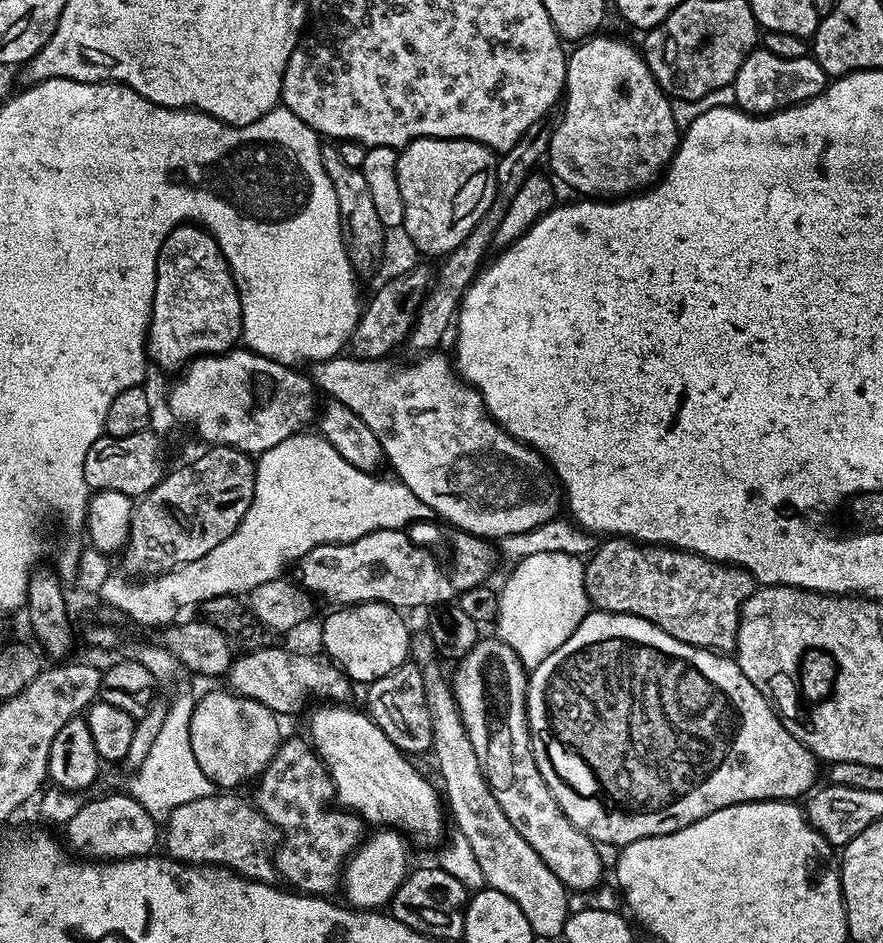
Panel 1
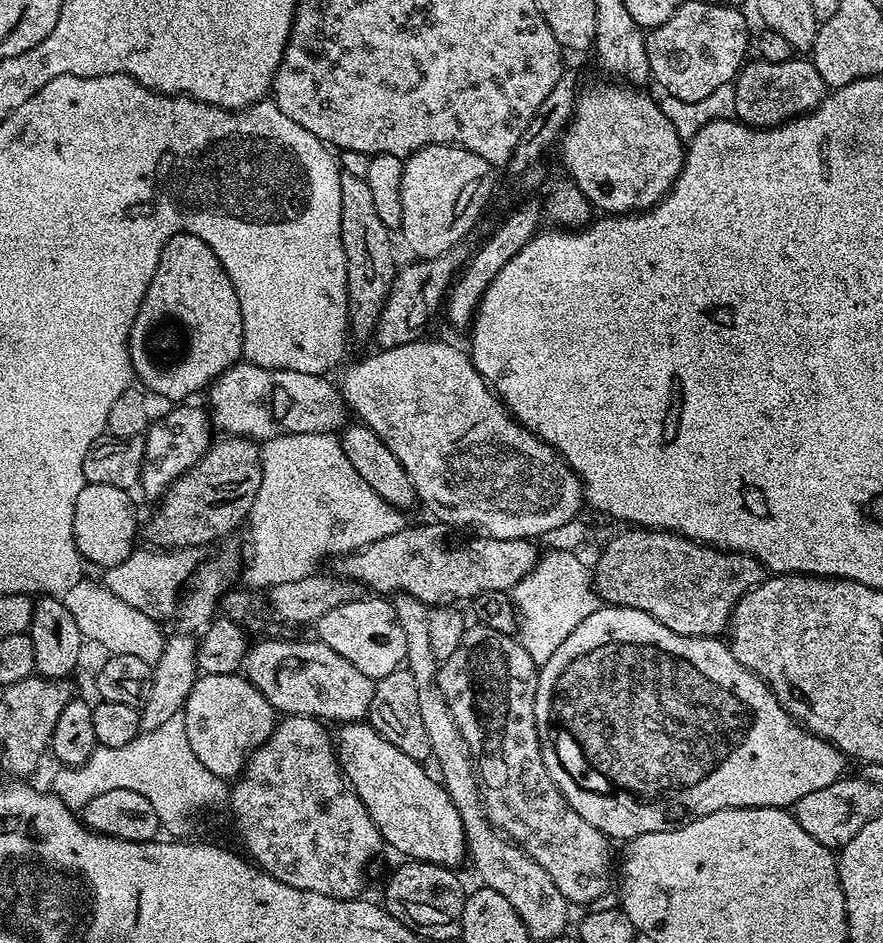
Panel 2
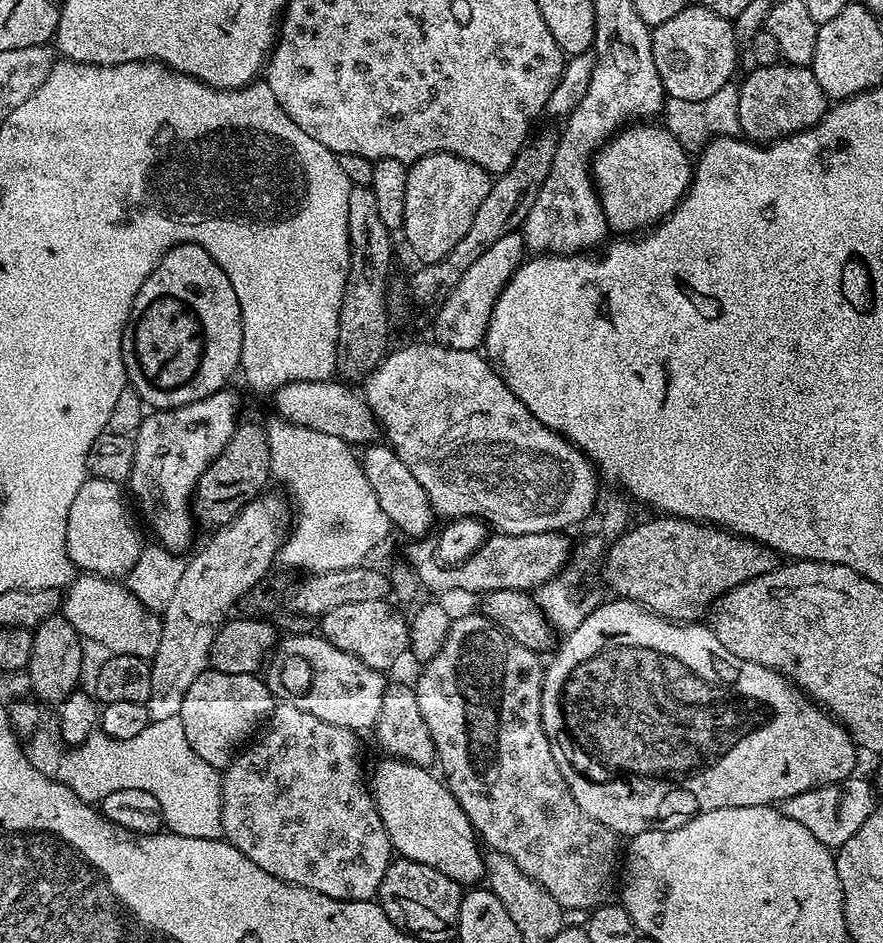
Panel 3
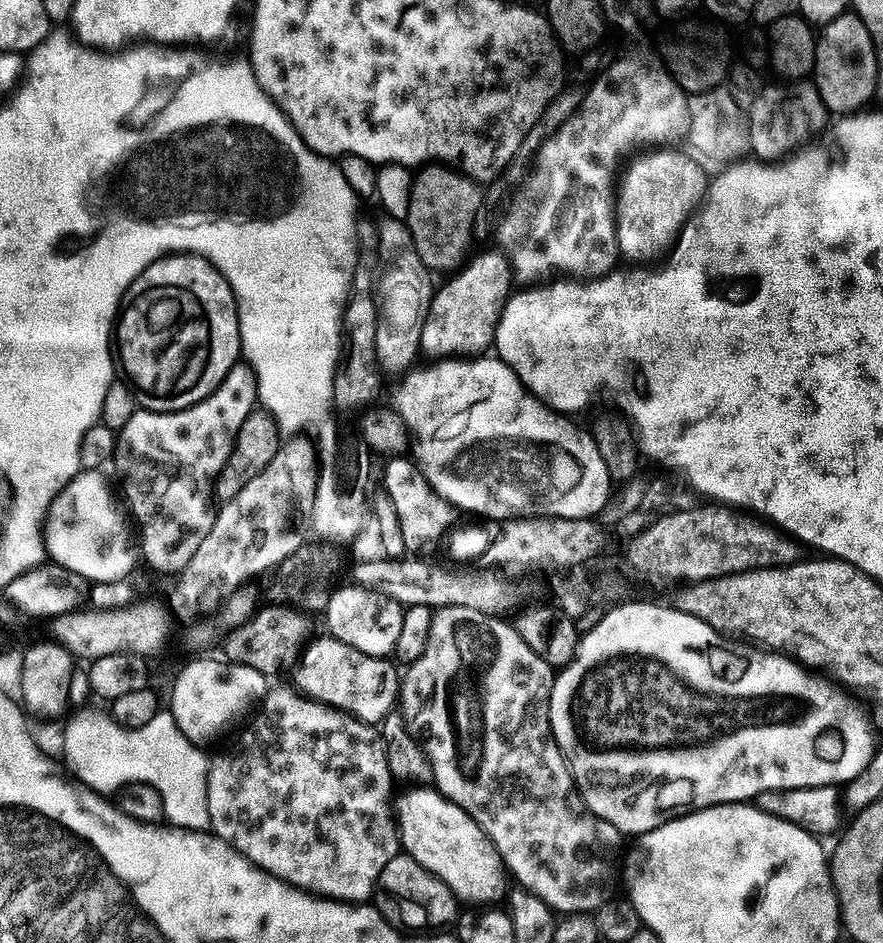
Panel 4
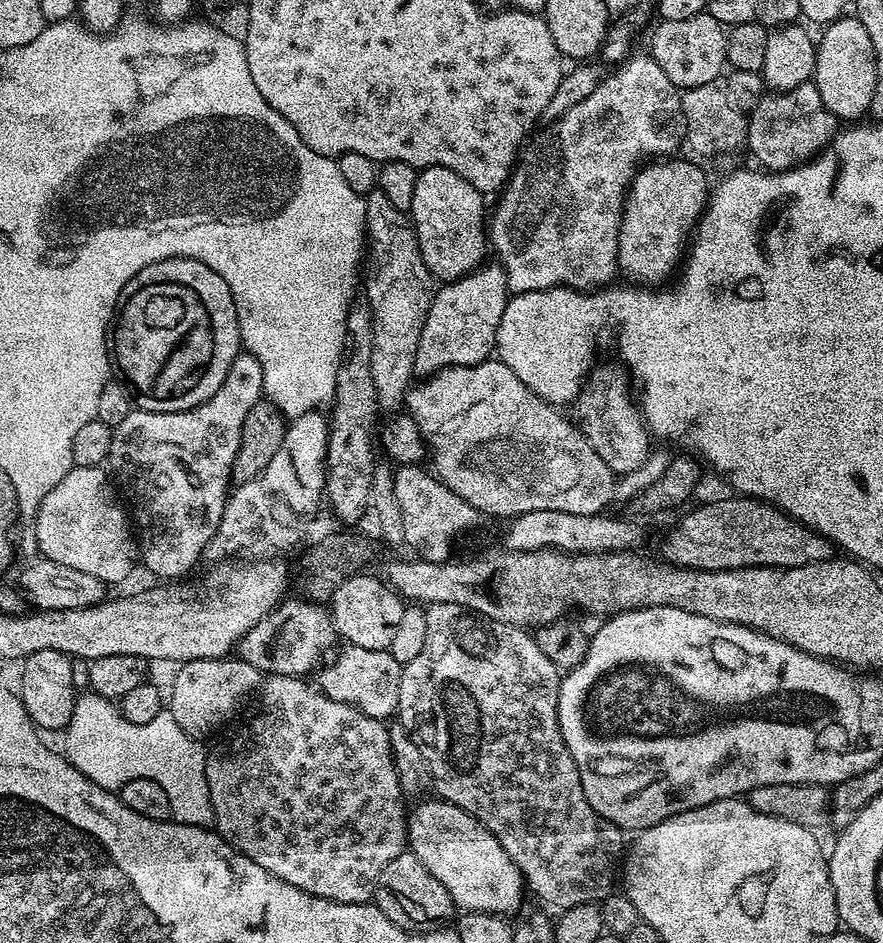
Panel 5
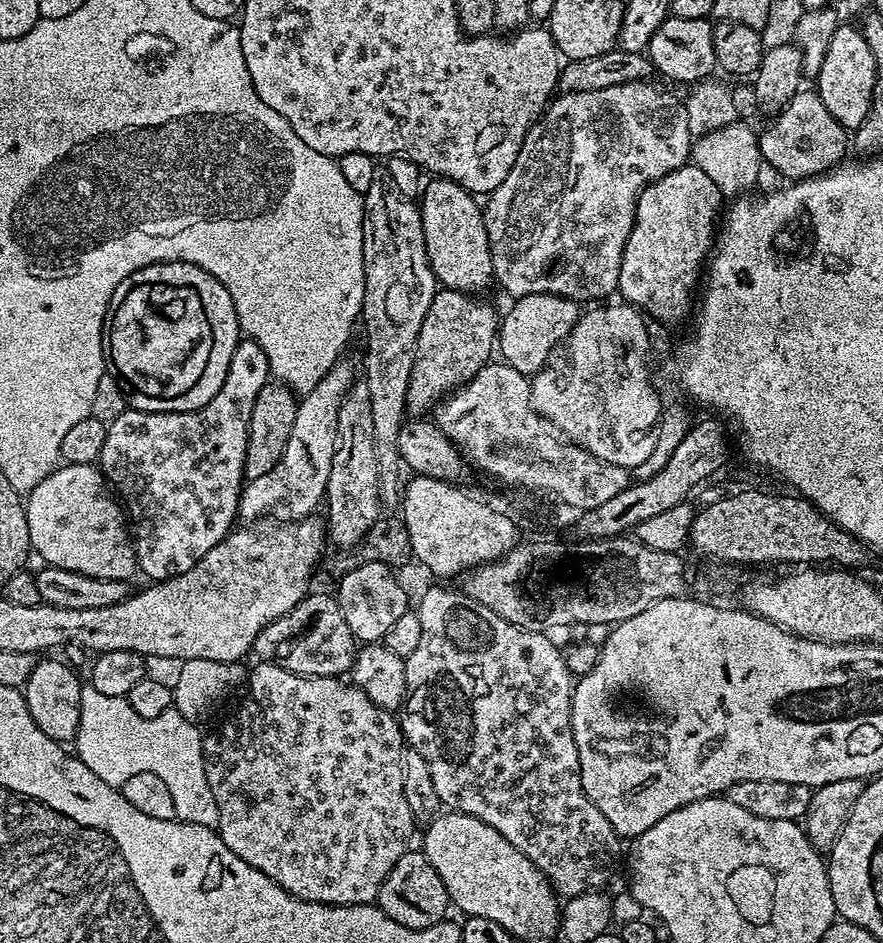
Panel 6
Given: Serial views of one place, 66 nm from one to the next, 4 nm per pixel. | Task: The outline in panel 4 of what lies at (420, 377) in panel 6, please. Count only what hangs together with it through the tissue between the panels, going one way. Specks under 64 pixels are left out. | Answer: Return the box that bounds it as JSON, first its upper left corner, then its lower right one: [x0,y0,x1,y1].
[420,251,514,357]

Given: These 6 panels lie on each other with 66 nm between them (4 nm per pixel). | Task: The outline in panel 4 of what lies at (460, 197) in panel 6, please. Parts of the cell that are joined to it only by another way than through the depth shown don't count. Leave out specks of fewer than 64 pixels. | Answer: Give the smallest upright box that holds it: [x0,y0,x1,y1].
[406,162,481,273]

